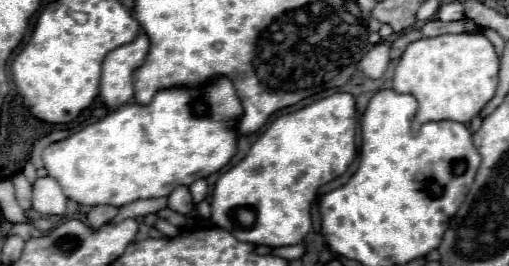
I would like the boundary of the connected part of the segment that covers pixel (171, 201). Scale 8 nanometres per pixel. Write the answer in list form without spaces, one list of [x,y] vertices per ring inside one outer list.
[[[176,187],[170,195],[168,195],[168,207],[176,213],[182,213],[182,215],[188,215],[192,209],[194,209],[194,203],[192,203],[192,197],[188,193],[188,187]]]

